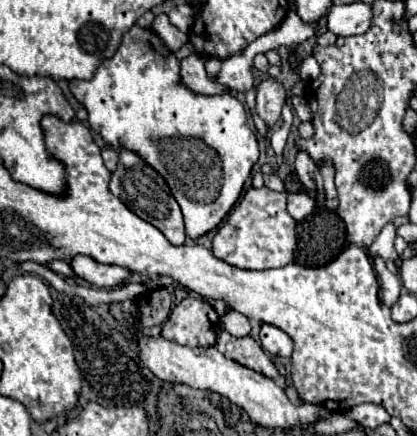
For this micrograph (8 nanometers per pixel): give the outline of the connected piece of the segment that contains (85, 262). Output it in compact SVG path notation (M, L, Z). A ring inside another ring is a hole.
M76 255L70 261L72 271L86 283L94 285L94 287L116 287L124 281L128 281L130 271L124 267L116 267L116 265L102 265L98 261L92 261L92 257L84 257L84 255Z

